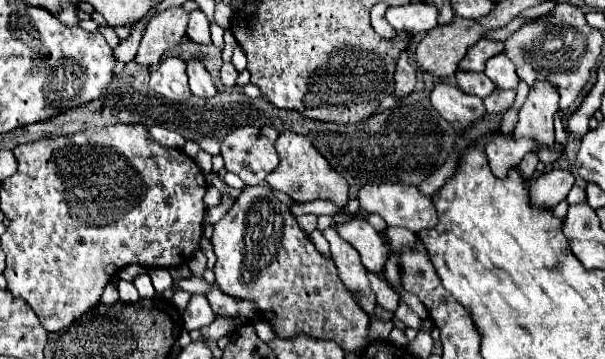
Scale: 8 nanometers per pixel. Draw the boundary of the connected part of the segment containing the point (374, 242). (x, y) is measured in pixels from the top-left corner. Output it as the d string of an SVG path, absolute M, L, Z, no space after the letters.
M350 219L346 223L336 223L334 225L338 235L348 241L362 259L362 265L368 271L382 271L386 263L386 235L380 235L372 229L372 225L364 219Z

